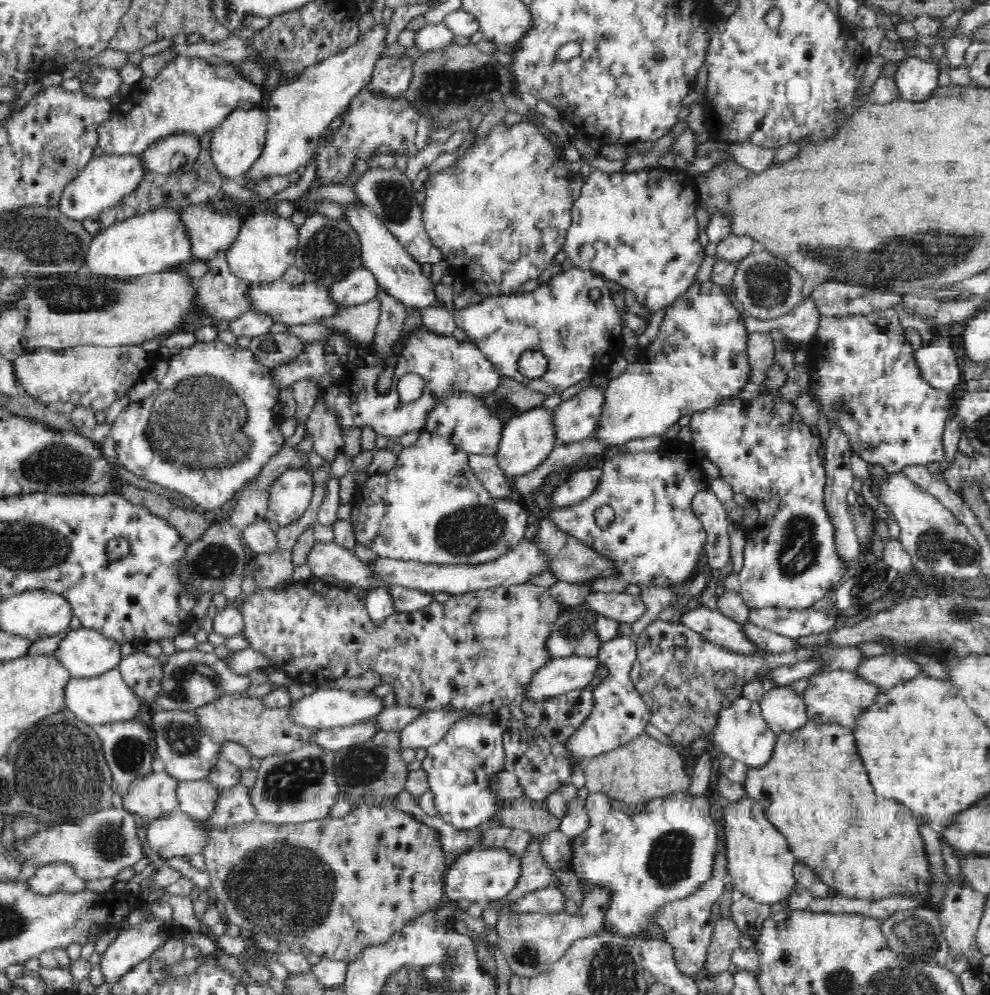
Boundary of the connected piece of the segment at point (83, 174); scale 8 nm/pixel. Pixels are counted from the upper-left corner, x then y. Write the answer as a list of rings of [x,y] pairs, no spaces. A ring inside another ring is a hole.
[[[108,155],[92,157],[92,160],[72,180],[62,193],[59,210],[70,219],[84,221],[104,213],[108,208],[119,204],[140,186],[147,174],[146,163],[142,155]]]

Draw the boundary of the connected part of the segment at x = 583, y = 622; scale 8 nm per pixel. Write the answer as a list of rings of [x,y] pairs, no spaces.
[[[583,605],[570,612],[562,612],[546,642],[550,658],[598,656],[603,642],[598,637],[597,618],[596,611]]]

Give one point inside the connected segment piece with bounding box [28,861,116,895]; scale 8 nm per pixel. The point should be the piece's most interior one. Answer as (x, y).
(60, 876)

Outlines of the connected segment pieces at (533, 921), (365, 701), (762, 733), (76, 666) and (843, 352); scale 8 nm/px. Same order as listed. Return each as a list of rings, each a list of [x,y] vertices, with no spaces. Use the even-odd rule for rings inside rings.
[[[586,885],[582,894],[581,909],[575,914],[564,911],[535,913],[508,910],[499,914],[495,926],[498,934],[497,942],[512,974],[522,978],[534,978],[557,962],[574,940],[589,937],[604,930],[604,915],[612,902],[612,889],[608,885]]]
[[[334,685],[325,688],[318,686],[308,689],[306,696],[290,704],[293,709],[291,716],[298,725],[308,729],[332,729],[336,727],[351,726],[358,722],[374,719],[384,711],[384,698],[378,696],[374,690],[340,690]]]
[[[742,696],[733,700],[732,705],[726,707],[721,713],[717,728],[713,732],[713,737],[715,739],[714,744],[721,751],[723,756],[727,756],[736,762],[743,763],[747,768],[766,767],[770,763],[770,760],[773,760],[777,744],[777,734],[770,729],[770,726],[763,718],[759,701],[746,699]]]
[[[69,629],[54,655],[74,678],[92,678],[118,667],[122,643],[94,629]]]
[[[892,307],[887,309],[875,310],[869,313],[854,313],[844,316],[826,316],[820,314],[818,319],[818,330],[816,330],[813,339],[808,343],[803,345],[809,356],[809,362],[804,365],[808,371],[812,370],[812,364],[814,367],[814,380],[807,384],[806,392],[812,400],[812,404],[816,406],[818,412],[822,412],[826,416],[826,422],[828,422],[829,428],[837,427],[844,433],[844,436],[848,439],[849,447],[854,454],[858,454],[862,460],[865,460],[870,465],[879,464],[881,465],[887,473],[898,473],[901,472],[901,468],[909,464],[922,463],[926,466],[933,468],[938,466],[939,463],[944,460],[944,451],[942,445],[942,435],[944,432],[944,424],[946,424],[946,419],[953,413],[953,395],[951,392],[943,391],[942,389],[936,389],[924,380],[922,377],[922,371],[920,371],[920,365],[918,365],[918,359],[916,359],[916,351],[912,348],[910,340],[908,340],[907,332],[902,328],[902,322],[900,322],[901,313]],[[878,318],[883,318],[888,320],[888,326],[886,328],[880,328],[876,324]],[[843,407],[848,407],[851,411],[842,412]]]

